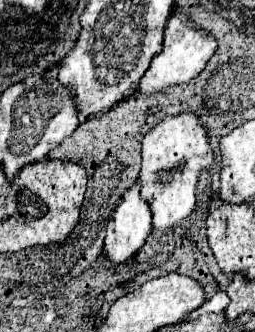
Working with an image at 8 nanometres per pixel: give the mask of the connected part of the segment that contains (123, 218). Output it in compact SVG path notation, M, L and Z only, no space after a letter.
M136 183L124 193L120 205L114 209L112 219L108 221L104 255L114 265L130 261L146 243L150 231L152 231L152 213L146 201L142 201Z

